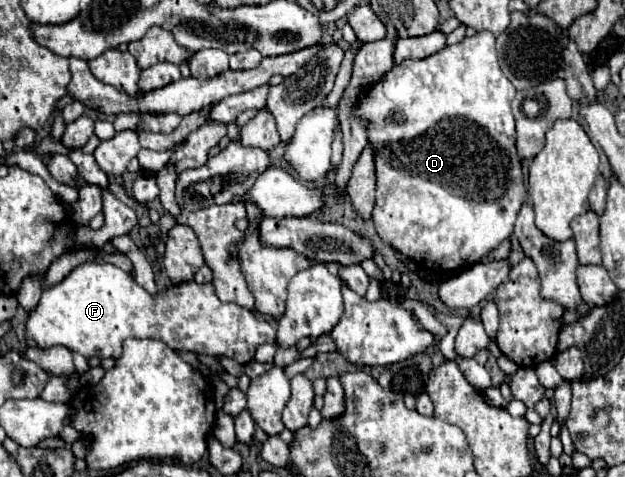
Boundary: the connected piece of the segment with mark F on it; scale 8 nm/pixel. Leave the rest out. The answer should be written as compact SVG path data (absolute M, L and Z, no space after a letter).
M81 263L75 267L61 283L43 291L37 309L27 319L27 335L39 347L55 347L63 345L71 351L81 353L83 357L113 357L121 355L121 345L127 337L137 339L157 339L167 343L175 351L193 351L199 355L211 357L237 357L247 365L255 357L255 349L261 343L275 343L275 327L267 321L257 321L247 309L241 309L233 303L221 303L213 291L211 283L195 283L187 281L187 285L179 285L179 289L165 287L163 291L151 295L141 285L137 285L131 275L109 263Z

